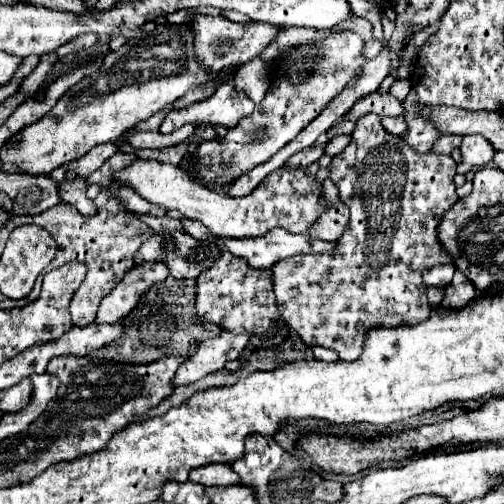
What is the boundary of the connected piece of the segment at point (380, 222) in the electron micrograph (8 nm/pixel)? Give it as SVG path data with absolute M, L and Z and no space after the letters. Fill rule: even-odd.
M366 114L358 120L356 130L352 132L352 144L348 144L348 148L330 162L330 180L338 186L342 202L350 208L348 230L336 242L340 248L336 248L332 256L292 256L272 268L278 310L306 346L332 348L340 358L356 360L362 352L366 328L396 328L402 324L418 324L428 318L430 304L422 274L436 264L452 262L448 252L436 244L436 224L458 200L454 174L456 162L452 156L438 156L432 152L428 156L416 156L416 152L408 150L400 136L392 136L382 128L380 116Z

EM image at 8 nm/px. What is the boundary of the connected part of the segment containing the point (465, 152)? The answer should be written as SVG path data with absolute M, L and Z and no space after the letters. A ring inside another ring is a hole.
M480 134L464 136L460 150L462 150L462 164L458 166L458 174L466 174L470 170L478 170L486 166L494 156L492 144Z

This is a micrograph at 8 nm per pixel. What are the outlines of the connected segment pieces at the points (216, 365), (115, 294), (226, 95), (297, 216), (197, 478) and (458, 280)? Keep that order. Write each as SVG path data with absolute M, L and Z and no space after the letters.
M222 330L218 336L202 342L200 348L178 368L176 384L196 382L210 372L222 370L226 362L236 360L244 352L248 340L248 332L234 334L230 330Z
M160 262L136 266L124 280L100 302L96 322L118 322L124 318L152 286L160 284L168 276L168 268Z
M232 82L220 86L208 100L194 102L182 110L172 110L166 114L160 132L168 134L184 124L216 124L234 128L244 116L254 112L254 102L246 96L246 92L234 88Z
M136 160L132 166L118 172L116 180L118 184L128 180L128 184L132 184L132 188L148 202L168 210L178 210L186 218L202 222L212 234L222 238L264 236L272 228L284 228L292 234L308 236L314 222L318 222L322 212L328 208L328 202L322 196L322 186L316 182L316 176L306 172L306 168L282 166L280 170L274 170L270 176L266 176L260 186L244 198L230 198L228 194L200 186L178 166L152 160Z
M206 464L196 470L192 470L190 476L192 482L204 484L204 486L230 486L240 484L240 476L230 468L230 464Z
M460 272L454 274L452 282L444 288L444 292L446 292L446 296L444 296L442 306L446 306L446 308L462 308L462 306L466 306L476 296L476 288Z

